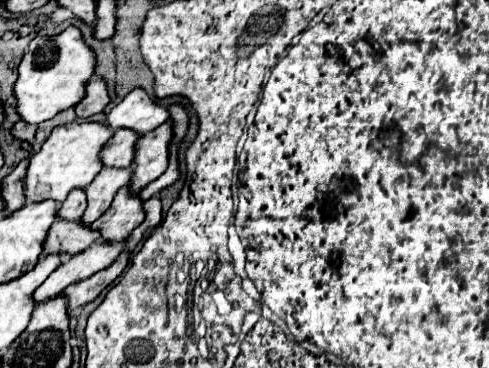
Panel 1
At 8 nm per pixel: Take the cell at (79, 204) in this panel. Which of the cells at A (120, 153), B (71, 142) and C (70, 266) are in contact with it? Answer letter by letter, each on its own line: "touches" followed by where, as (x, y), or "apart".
A: apart
B: touches (70, 191)
C: apart

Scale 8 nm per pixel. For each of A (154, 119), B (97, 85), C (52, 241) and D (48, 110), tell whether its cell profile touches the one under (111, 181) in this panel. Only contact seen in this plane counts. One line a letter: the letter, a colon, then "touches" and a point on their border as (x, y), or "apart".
A: apart
B: apart
C: touches (85, 223)
D: apart

